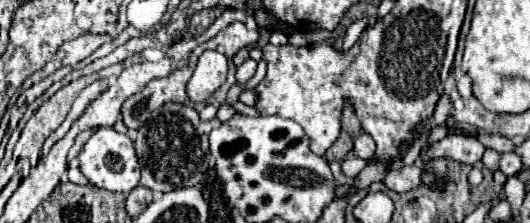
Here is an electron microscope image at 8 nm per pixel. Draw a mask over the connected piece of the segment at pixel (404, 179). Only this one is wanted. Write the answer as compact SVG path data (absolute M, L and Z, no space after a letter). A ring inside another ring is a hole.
M413 164L413 166L403 166L399 170L391 170L387 176L385 176L385 186L389 190L395 190L395 192L409 192L413 188L419 186L419 180L421 180L421 174L423 170Z

